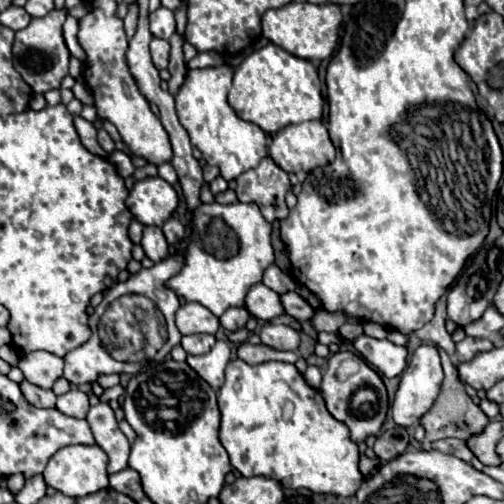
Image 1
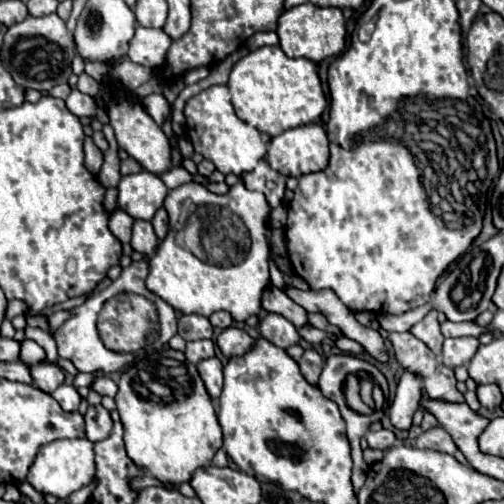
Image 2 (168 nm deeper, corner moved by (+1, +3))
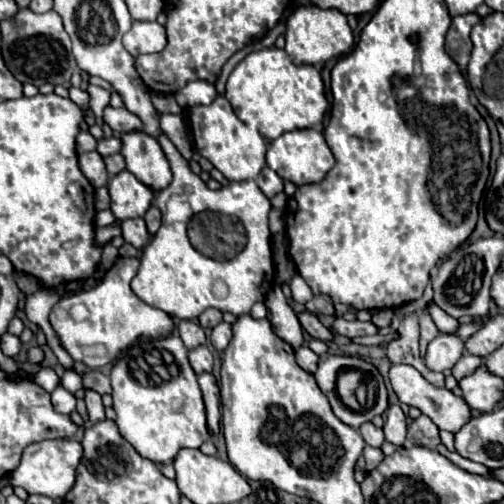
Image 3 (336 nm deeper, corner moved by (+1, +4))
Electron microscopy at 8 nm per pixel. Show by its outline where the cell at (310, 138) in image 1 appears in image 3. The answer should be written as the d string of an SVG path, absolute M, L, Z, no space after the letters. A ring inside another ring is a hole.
M315 128L285 132L277 140L273 140L267 150L267 166L275 170L283 180L291 180L297 186L323 180L323 176L333 168L333 164L335 164L335 158L323 138L323 132Z

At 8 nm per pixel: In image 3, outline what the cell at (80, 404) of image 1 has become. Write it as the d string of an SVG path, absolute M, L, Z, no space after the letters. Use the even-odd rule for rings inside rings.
M57 386L53 392L51 392L51 402L53 402L53 406L55 406L55 410L57 412L61 412L61 414L71 414L73 410L75 410L75 396L69 392L69 390L65 390L63 386Z

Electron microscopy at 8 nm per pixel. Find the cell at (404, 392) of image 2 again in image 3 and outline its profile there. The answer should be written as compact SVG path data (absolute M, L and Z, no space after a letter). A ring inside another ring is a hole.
M391 406L387 410L387 420L385 420L383 432L385 432L387 442L391 442L395 446L403 446L405 434L407 434L407 416L401 410L401 406Z

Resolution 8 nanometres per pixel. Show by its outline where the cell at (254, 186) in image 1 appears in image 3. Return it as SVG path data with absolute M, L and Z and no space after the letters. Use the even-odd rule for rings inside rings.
M263 168L261 172L259 172L259 176L257 176L257 186L263 190L263 194L271 200L275 194L279 194L279 192L283 192L283 180L271 170L271 168Z

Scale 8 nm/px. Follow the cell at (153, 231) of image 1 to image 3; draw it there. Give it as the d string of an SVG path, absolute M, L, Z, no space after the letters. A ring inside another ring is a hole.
M133 218L133 220L123 220L121 222L121 230L123 230L123 238L125 242L133 244L135 248L145 248L149 244L149 232L145 226L143 218Z

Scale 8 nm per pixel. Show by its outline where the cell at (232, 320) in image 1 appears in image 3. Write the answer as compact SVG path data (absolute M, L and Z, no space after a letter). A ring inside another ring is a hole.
M207 308L201 316L199 316L199 322L203 328L215 328L217 324L223 322L223 312L217 310L217 308Z

